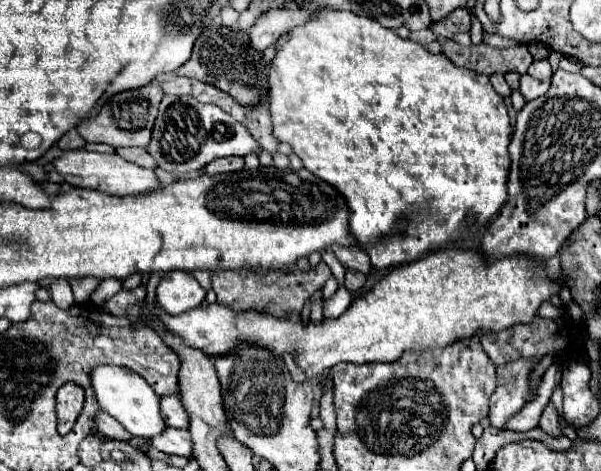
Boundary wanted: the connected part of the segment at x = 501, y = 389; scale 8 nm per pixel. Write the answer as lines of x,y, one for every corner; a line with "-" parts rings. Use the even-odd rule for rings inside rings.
517,360
509,362
505,366
499,366
499,382
497,390
491,396
489,406
489,424
505,430
511,416
519,412
519,408
529,398
529,372
535,366
535,362
529,360

